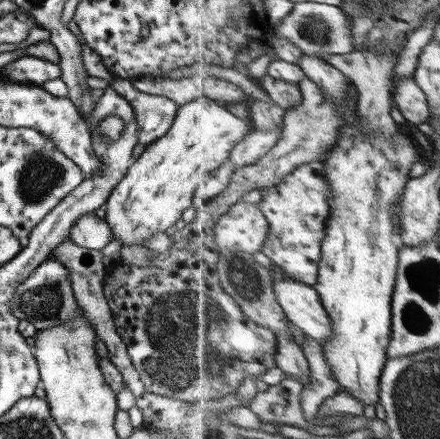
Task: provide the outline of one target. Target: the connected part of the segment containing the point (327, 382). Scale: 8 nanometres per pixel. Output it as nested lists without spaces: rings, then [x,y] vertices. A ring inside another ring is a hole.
[[[307,333],[304,339],[301,346],[311,365],[311,385],[306,385],[305,391],[301,393],[301,403],[307,421],[312,421],[319,416],[324,400],[339,393],[340,384],[325,359],[321,343]]]

